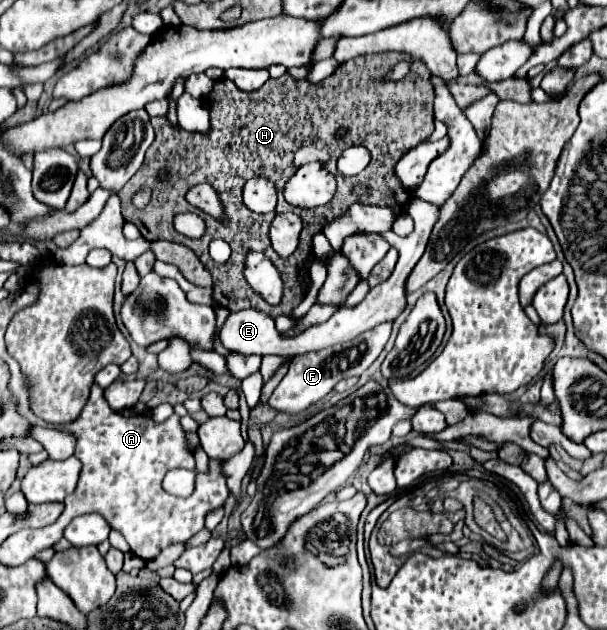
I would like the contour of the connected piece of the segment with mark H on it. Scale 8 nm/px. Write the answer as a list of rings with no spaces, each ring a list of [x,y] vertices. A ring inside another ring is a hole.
[[[388,51],[388,53],[372,53],[372,55],[360,55],[356,59],[350,59],[342,65],[338,65],[338,69],[328,77],[324,79],[322,83],[308,83],[308,81],[296,81],[292,79],[288,73],[282,75],[280,79],[268,79],[260,89],[256,91],[242,91],[238,89],[230,79],[226,77],[220,77],[216,79],[216,87],[212,87],[212,95],[208,95],[206,99],[206,107],[210,111],[210,129],[208,133],[204,135],[198,135],[198,133],[188,133],[184,129],[176,129],[168,123],[168,117],[164,119],[156,119],[152,117],[152,127],[156,131],[156,139],[154,143],[148,147],[146,151],[146,159],[142,163],[142,167],[138,169],[138,173],[124,185],[124,191],[118,193],[120,201],[122,201],[122,215],[126,221],[134,223],[142,237],[148,239],[148,241],[156,241],[156,239],[166,239],[166,241],[176,241],[176,243],[182,243],[186,247],[190,247],[198,257],[200,261],[204,263],[204,267],[210,271],[212,279],[214,279],[214,303],[220,305],[220,307],[226,307],[230,311],[240,311],[240,309],[248,309],[248,303],[252,309],[258,309],[270,317],[276,317],[276,315],[290,315],[292,309],[304,299],[304,291],[300,287],[300,281],[298,281],[298,271],[300,271],[300,265],[308,259],[308,253],[312,249],[312,235],[322,231],[324,225],[332,219],[336,219],[338,215],[344,213],[346,207],[350,207],[352,203],[356,201],[362,201],[366,205],[398,205],[400,211],[406,211],[408,207],[408,201],[410,201],[410,191],[402,187],[402,183],[396,179],[394,175],[394,165],[396,161],[408,151],[412,149],[414,145],[422,143],[432,131],[434,131],[434,117],[432,117],[432,101],[434,101],[434,87],[430,83],[430,71],[424,63],[420,63],[418,59],[412,63],[412,69],[408,73],[406,79],[402,81],[396,81],[396,83],[384,83],[382,77],[384,73],[388,73],[398,61],[402,59],[408,59],[408,53],[398,53],[398,51]],[[338,129],[348,129],[348,133],[344,137],[336,137],[336,131]],[[306,141],[332,141],[332,147],[330,147],[330,157],[332,157],[332,163],[342,155],[344,149],[352,147],[352,145],[366,145],[372,159],[368,163],[368,167],[354,175],[354,177],[346,177],[342,173],[338,173],[336,169],[336,163],[334,165],[328,165],[328,169],[336,175],[338,179],[338,189],[336,189],[336,195],[334,199],[328,203],[328,205],[322,205],[322,207],[316,207],[316,209],[298,209],[298,207],[292,207],[290,203],[284,201],[284,195],[282,195],[282,189],[284,189],[284,183],[290,179],[290,175],[296,173],[296,167],[294,167],[294,153],[304,147]],[[252,177],[266,177],[270,179],[274,185],[276,185],[276,191],[278,191],[278,205],[276,205],[276,213],[282,213],[282,211],[294,211],[300,215],[302,219],[302,233],[300,233],[300,243],[298,243],[298,249],[288,257],[288,259],[282,259],[280,255],[276,255],[276,251],[270,247],[270,237],[268,237],[268,227],[274,219],[274,213],[268,213],[268,215],[258,215],[258,213],[252,213],[246,209],[246,205],[242,203],[242,187],[248,179]],[[196,183],[210,183],[214,187],[216,193],[220,193],[220,201],[222,201],[222,207],[224,207],[224,221],[218,221],[214,219],[212,215],[200,211],[198,207],[192,207],[188,201],[186,201],[186,191],[196,185]],[[356,185],[366,185],[368,187],[368,193],[366,195],[354,195],[352,189]],[[138,187],[150,187],[152,189],[152,199],[150,203],[146,205],[146,209],[138,211],[136,207],[130,205],[130,199],[132,195],[138,191]],[[186,211],[192,211],[192,213],[198,213],[204,221],[206,221],[206,235],[202,239],[190,239],[190,237],[184,237],[180,233],[176,233],[176,229],[172,227],[172,219],[174,215],[178,213],[186,213]],[[212,239],[224,239],[226,243],[230,243],[232,247],[232,257],[226,261],[226,263],[214,263],[212,257],[208,255],[208,245]],[[254,249],[254,251],[262,251],[268,255],[268,259],[280,269],[282,273],[282,279],[284,279],[284,299],[278,307],[272,307],[268,305],[260,295],[256,295],[248,283],[244,281],[244,257],[246,253]]]

